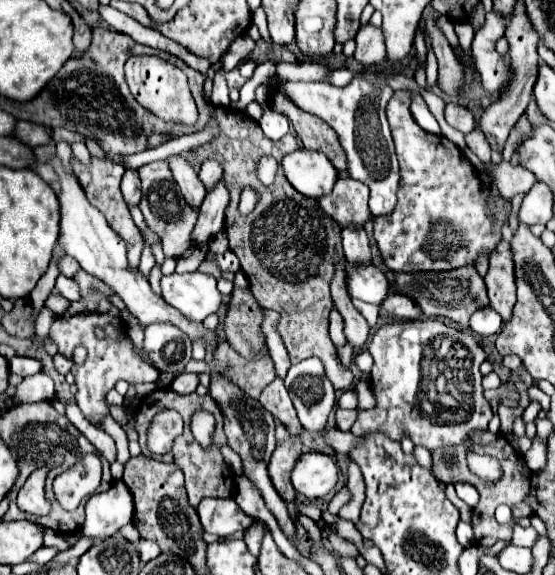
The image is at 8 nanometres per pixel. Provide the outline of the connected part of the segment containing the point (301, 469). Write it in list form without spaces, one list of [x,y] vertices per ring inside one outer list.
[[[302,453],[292,469],[292,485],[294,491],[312,501],[328,495],[338,481],[336,463],[324,453]]]

